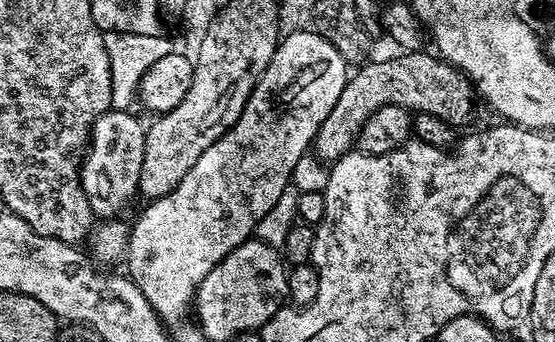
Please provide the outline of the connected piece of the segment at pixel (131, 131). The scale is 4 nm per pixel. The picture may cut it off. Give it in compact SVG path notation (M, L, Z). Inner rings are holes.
M107 110L110 118L103 114L94 121L98 127L98 134L90 133L90 145L85 159L90 162L87 166L82 164L82 173L86 178L82 181L84 192L88 196L88 204L93 208L95 215L102 220L110 220L118 214L130 202L130 197L138 194L138 181L140 180L140 164L144 160L144 144L146 143L146 126L138 123L133 118L131 111Z

